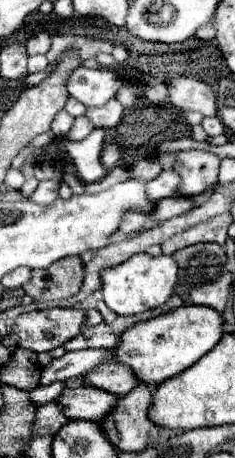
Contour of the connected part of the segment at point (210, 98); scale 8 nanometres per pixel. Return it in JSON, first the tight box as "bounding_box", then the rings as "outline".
{"bounding_box":[166,76,216,116],"outline":[[[178,76],[166,82],[170,90],[170,102],[182,110],[196,110],[204,116],[216,116],[216,96],[206,82],[196,78]]]}

